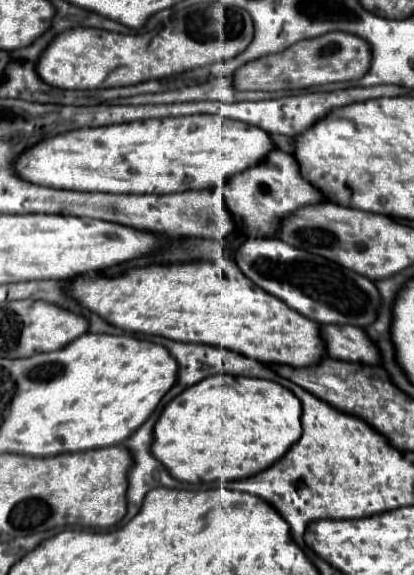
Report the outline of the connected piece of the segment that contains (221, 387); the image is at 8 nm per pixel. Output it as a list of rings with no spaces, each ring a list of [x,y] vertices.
[[[231,374],[209,376],[175,396],[159,414],[153,428],[153,456],[165,464],[169,474],[181,482],[213,482],[249,478],[273,462],[301,438],[301,402],[277,382],[261,378],[245,378]]]

